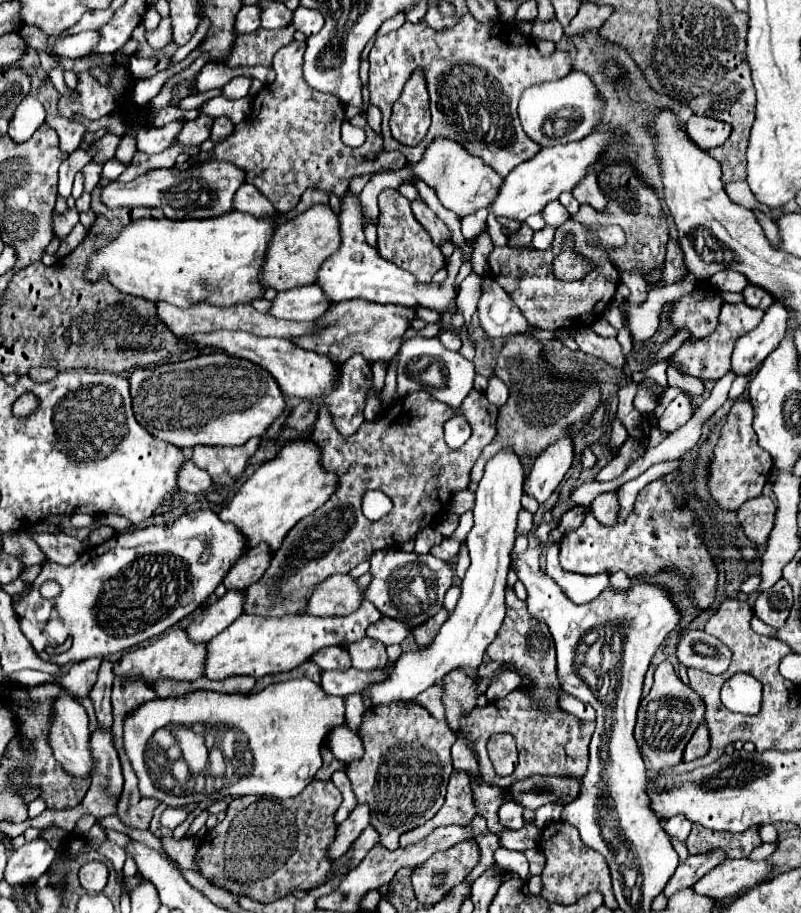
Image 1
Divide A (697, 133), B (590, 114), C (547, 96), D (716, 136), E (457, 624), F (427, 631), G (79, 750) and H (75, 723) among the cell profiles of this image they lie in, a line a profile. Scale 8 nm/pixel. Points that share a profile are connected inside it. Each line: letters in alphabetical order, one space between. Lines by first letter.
A D
B C
E
F
G H

